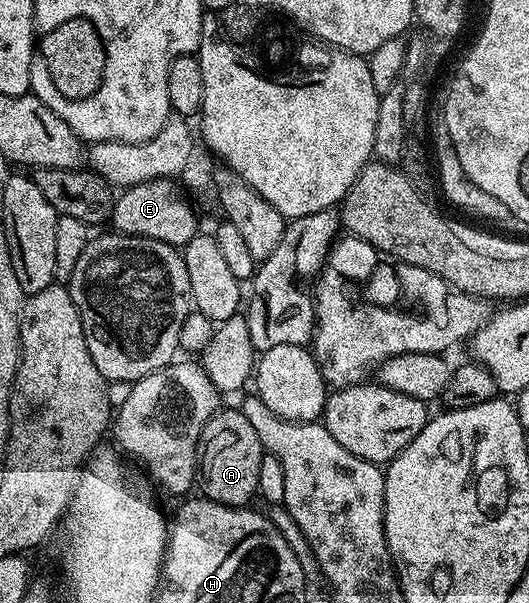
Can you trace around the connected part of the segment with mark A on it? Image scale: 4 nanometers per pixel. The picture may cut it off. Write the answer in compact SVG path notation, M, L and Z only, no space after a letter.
M222 407L205 423L201 438L203 447L199 452L200 495L206 500L214 500L229 508L248 505L249 499L258 495L260 462L266 455L259 442L259 434L255 434L255 426L247 422L240 407Z

